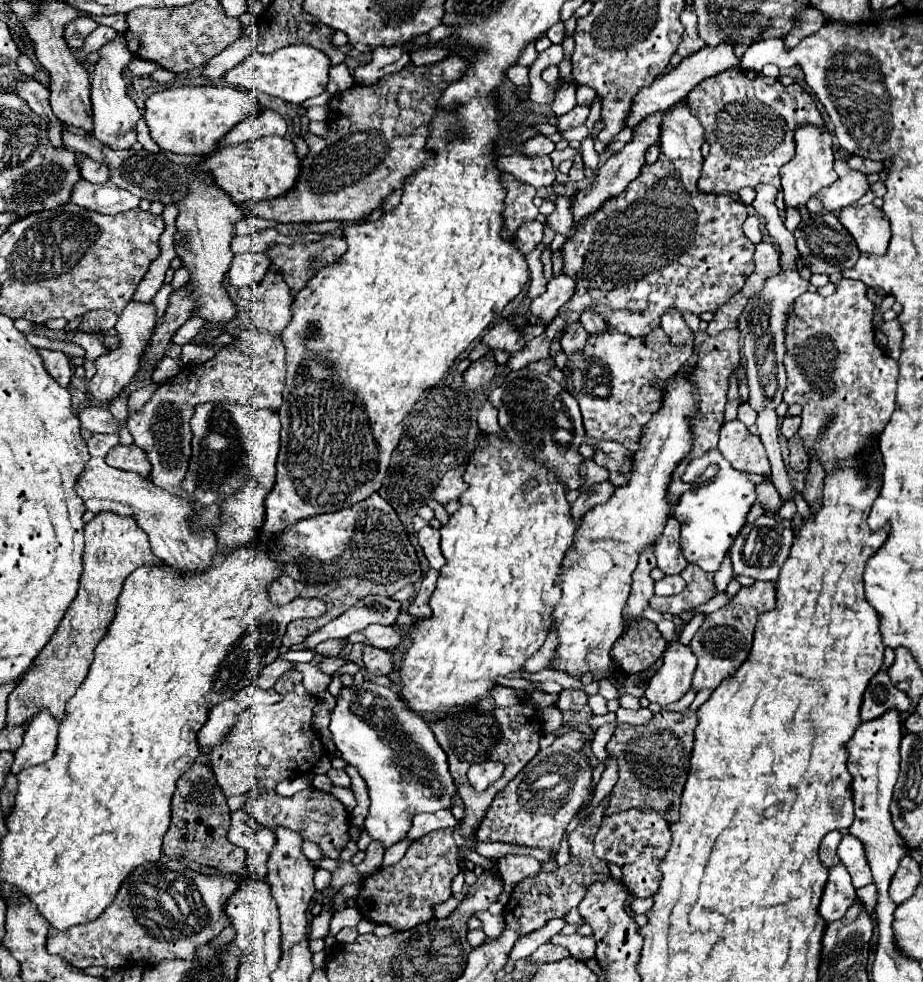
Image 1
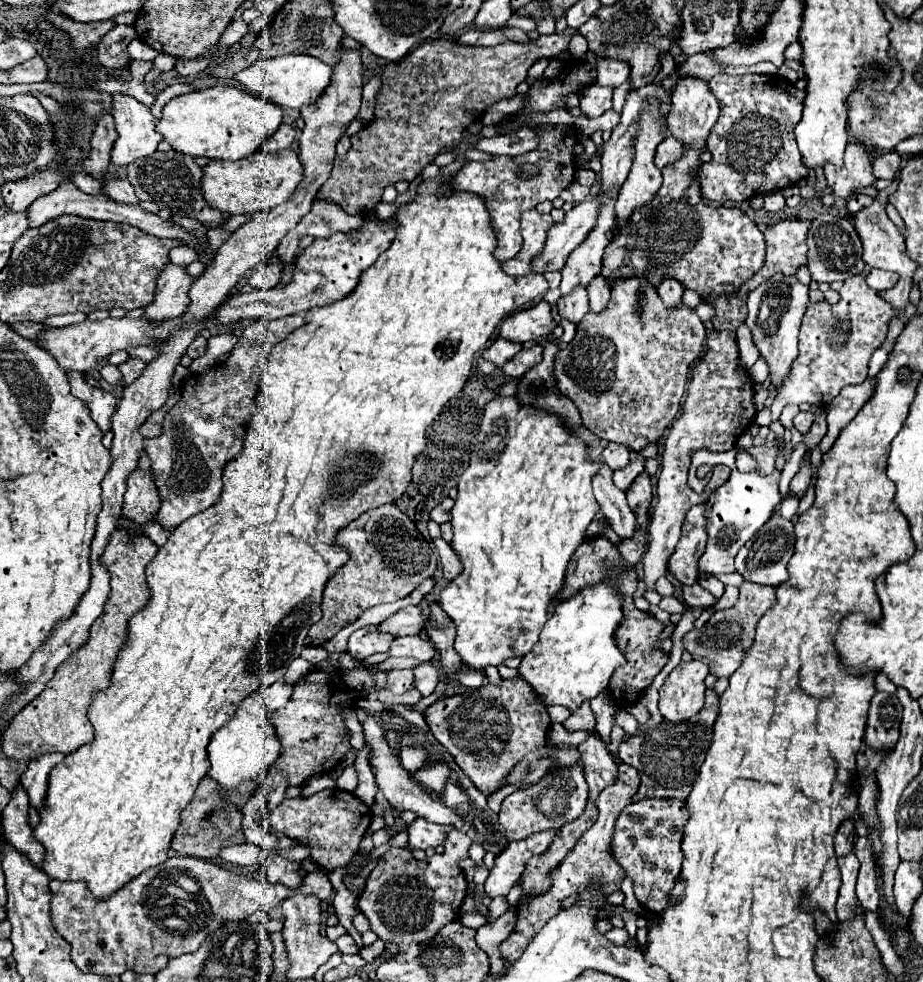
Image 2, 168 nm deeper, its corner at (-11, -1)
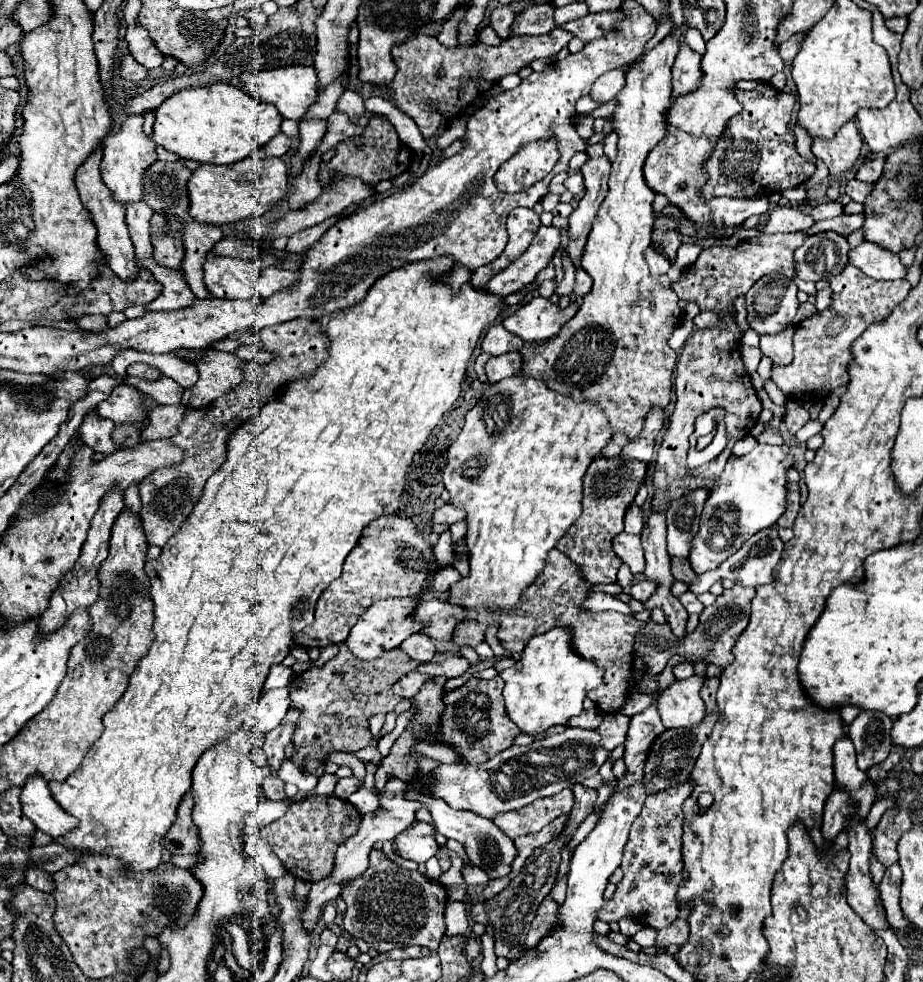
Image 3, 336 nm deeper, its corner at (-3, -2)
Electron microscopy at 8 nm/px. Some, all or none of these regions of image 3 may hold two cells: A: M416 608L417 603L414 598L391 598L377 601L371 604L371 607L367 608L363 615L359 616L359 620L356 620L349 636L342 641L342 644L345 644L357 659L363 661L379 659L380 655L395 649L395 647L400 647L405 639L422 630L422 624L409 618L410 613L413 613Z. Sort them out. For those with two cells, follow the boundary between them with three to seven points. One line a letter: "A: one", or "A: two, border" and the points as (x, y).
A: one

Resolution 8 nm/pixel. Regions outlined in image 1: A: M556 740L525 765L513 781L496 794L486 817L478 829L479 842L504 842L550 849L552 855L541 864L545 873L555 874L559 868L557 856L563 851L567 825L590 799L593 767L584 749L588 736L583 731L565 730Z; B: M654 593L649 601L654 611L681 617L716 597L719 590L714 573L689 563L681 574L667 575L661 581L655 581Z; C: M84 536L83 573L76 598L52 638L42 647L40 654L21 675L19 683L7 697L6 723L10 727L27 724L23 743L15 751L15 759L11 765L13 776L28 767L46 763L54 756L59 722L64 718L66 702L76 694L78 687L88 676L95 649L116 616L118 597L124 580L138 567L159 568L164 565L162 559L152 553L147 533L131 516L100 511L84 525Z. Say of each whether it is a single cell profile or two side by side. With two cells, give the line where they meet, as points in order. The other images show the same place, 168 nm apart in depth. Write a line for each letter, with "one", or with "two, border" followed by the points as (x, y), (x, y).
A: one
B: two, border (681, 574), (684, 586), (679, 592), (672, 595), (655, 596)
C: two, border (58, 722), (46, 707), (41, 707), (27, 721), (27, 724)

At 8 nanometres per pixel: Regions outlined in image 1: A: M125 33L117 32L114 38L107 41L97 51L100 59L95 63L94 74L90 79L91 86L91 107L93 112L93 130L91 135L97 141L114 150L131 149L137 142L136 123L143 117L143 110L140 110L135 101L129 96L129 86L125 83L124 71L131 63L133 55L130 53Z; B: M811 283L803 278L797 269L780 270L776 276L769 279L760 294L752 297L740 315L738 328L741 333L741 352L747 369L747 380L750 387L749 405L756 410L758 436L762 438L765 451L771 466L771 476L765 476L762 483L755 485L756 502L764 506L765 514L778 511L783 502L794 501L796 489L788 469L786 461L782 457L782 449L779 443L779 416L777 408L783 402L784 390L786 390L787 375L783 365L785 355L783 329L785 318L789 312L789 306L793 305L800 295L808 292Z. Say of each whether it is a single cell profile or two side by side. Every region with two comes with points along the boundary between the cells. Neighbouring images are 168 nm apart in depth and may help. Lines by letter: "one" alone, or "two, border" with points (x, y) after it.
A: one
B: two, border (771, 476), (770, 480), (783, 501)

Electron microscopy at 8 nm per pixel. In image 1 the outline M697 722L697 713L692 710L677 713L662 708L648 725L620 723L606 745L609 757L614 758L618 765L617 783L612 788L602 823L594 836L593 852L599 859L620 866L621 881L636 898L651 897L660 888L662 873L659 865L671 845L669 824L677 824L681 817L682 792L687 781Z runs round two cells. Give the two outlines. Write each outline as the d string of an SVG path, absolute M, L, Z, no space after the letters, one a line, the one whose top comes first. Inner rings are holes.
M662 708L650 719L648 725L631 725L620 723L606 745L609 757L614 758L618 765L617 783L614 784L607 802L604 816L627 811L633 808L652 809L669 824L677 824L682 808L682 792L687 781L691 751L695 739L697 713L686 710L683 713Z
M633 808L603 816L602 823L593 841L596 857L620 866L622 882L636 898L651 897L658 892L662 873L659 865L671 845L669 823L652 809Z

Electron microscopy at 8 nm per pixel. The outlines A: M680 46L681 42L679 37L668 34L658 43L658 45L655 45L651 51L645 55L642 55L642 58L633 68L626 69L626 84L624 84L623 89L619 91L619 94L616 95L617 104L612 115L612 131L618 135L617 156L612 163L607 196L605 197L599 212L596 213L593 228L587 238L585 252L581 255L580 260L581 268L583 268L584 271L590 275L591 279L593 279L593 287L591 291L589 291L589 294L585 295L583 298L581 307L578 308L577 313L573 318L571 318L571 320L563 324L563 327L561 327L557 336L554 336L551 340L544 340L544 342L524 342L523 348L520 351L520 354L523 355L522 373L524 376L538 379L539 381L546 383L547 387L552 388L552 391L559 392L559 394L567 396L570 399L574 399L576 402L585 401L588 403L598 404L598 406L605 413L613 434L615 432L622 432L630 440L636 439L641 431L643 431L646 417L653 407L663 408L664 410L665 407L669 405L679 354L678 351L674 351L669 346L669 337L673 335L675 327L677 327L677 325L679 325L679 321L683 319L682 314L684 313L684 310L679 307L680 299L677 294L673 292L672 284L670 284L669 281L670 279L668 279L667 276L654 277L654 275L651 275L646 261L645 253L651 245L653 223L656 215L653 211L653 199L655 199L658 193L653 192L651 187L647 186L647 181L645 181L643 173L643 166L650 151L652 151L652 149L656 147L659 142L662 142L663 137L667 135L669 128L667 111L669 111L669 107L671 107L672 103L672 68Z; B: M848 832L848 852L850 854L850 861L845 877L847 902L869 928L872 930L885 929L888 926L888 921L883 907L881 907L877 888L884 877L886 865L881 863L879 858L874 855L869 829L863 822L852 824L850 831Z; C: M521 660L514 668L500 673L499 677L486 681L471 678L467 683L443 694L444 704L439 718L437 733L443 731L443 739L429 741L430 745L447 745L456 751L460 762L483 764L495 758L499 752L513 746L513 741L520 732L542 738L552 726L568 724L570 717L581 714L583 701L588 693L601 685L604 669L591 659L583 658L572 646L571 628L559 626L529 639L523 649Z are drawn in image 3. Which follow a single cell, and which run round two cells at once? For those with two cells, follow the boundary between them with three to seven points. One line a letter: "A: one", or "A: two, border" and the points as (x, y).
A: one
B: two, border (872, 852), (869, 858), (869, 874), (876, 889)
C: two, border (498, 677), (503, 682), (501, 694), (506, 714), (520, 731)

